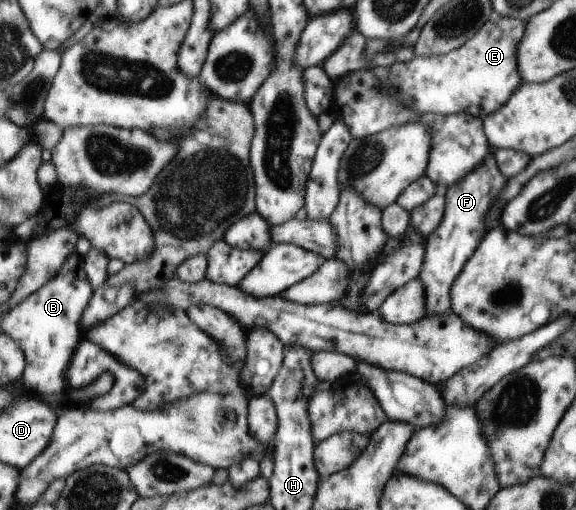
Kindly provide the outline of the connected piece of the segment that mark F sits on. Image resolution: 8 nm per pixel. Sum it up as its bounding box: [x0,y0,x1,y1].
[417,150,507,317]

